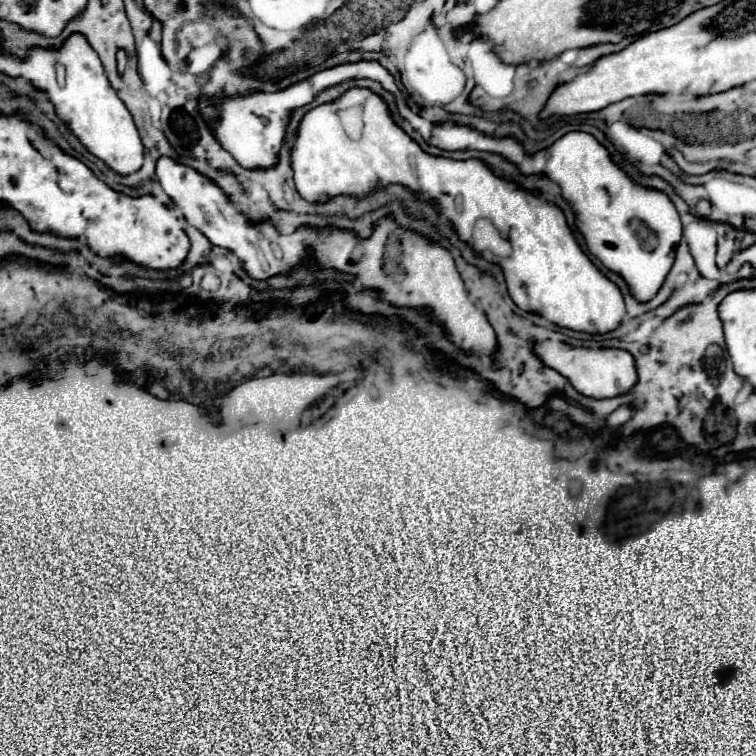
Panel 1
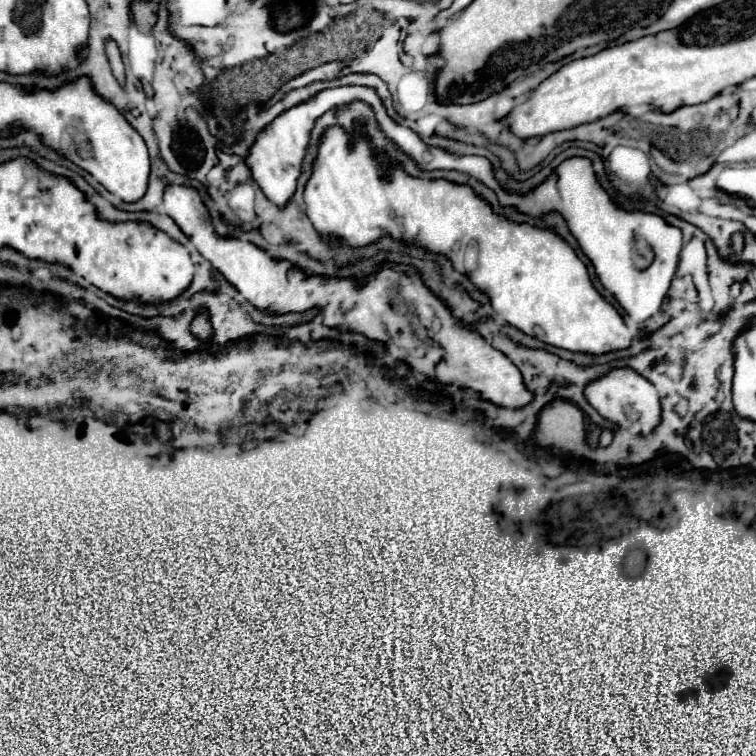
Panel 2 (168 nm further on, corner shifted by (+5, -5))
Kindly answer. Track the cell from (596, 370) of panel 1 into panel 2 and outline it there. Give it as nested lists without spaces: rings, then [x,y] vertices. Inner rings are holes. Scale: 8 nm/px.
[[[615,369],[585,387],[585,397],[607,421],[627,431],[653,431],[661,421],[661,403],[657,389],[633,369]]]

